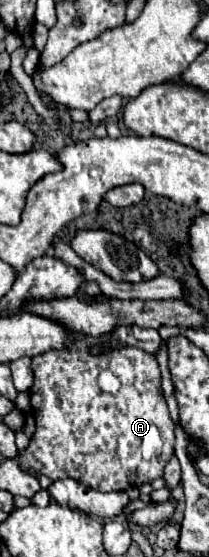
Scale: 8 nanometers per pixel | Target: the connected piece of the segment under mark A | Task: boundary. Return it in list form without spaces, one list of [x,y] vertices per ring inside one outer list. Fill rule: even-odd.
[[[73,335],[73,343],[67,349],[47,351],[33,357],[35,383],[29,389],[29,395],[37,429],[29,447],[21,453],[21,469],[31,475],[43,473],[51,481],[71,477],[97,491],[127,491],[129,487],[139,487],[163,477],[163,467],[173,457],[175,425],[161,393],[161,375],[155,357],[137,347],[117,347],[117,351],[99,357],[89,355],[89,347],[101,341],[101,337],[93,339],[85,335]],[[101,369],[111,369],[119,377],[123,387],[117,395],[101,393],[97,387],[97,375]]]

